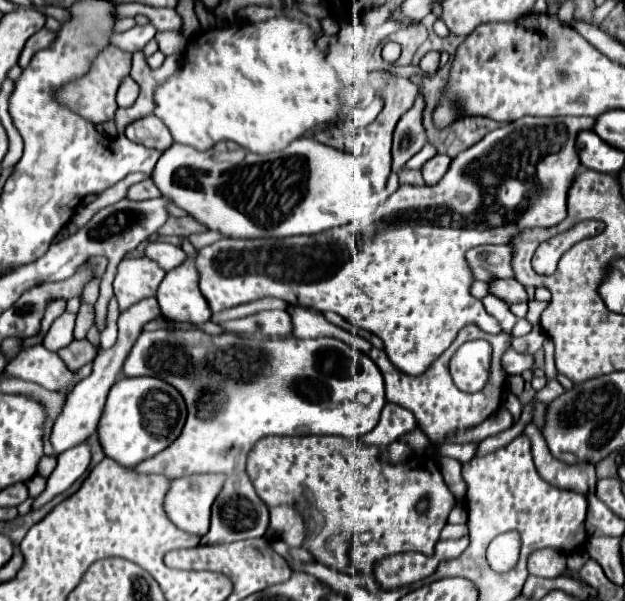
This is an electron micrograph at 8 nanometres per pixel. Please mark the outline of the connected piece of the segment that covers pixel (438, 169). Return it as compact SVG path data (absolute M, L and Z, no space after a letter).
M436 155L432 157L424 167L422 167L422 175L426 185L436 185L440 181L440 177L444 177L444 171L448 171L448 163L452 159L448 155Z

